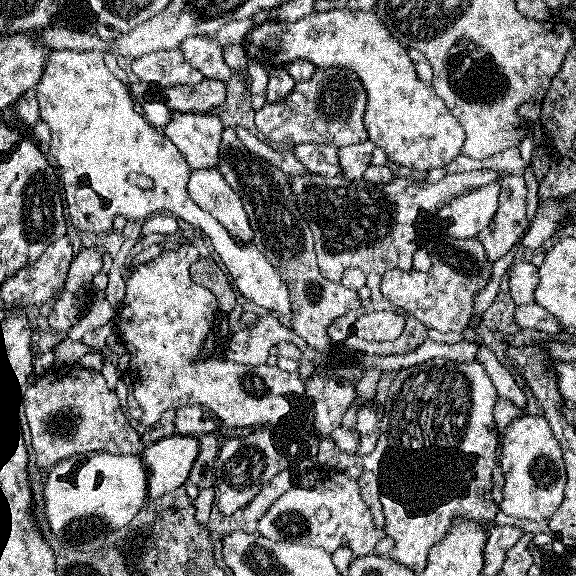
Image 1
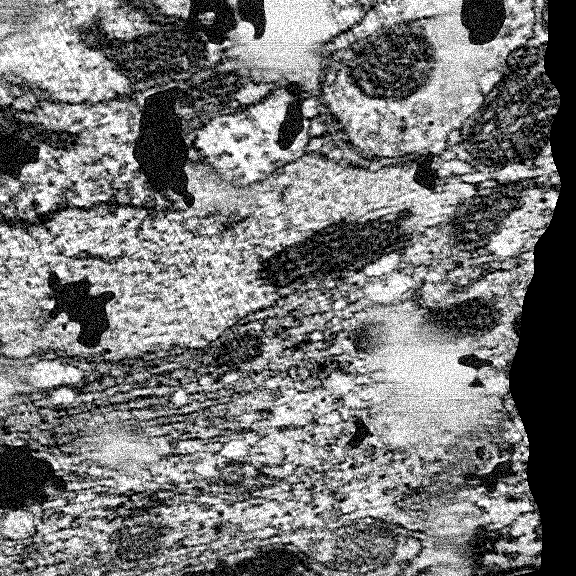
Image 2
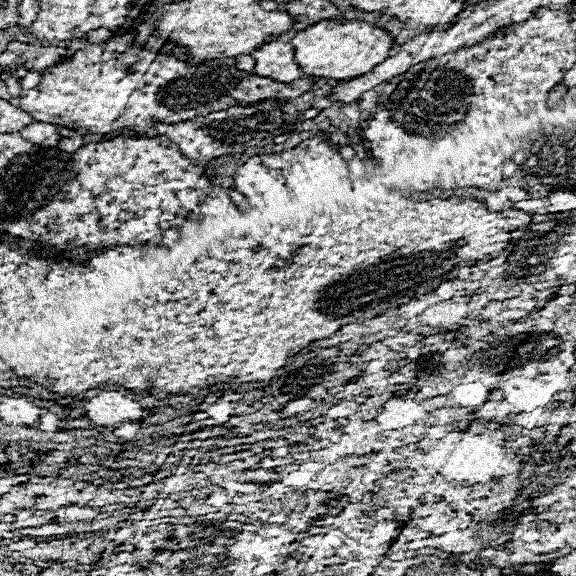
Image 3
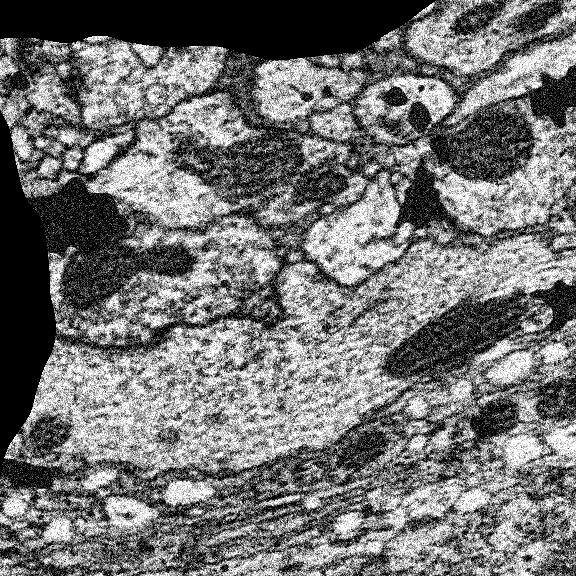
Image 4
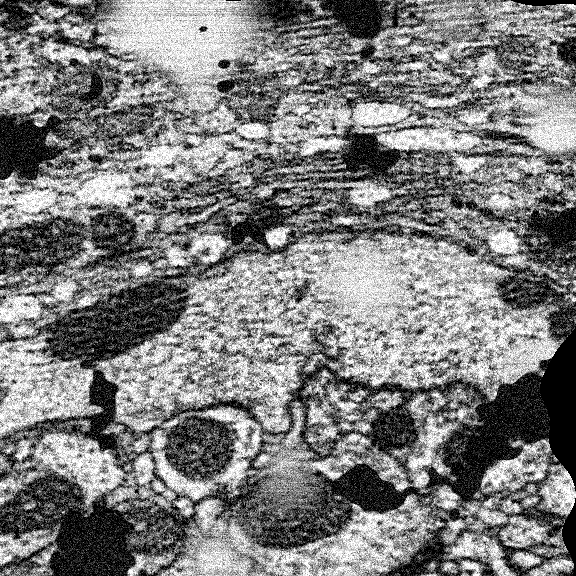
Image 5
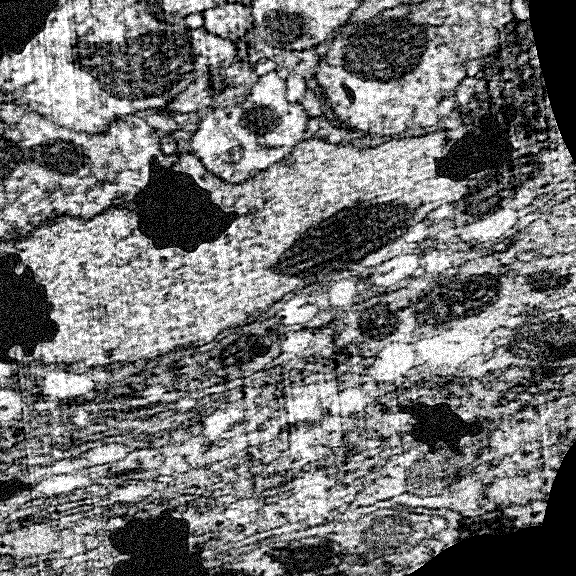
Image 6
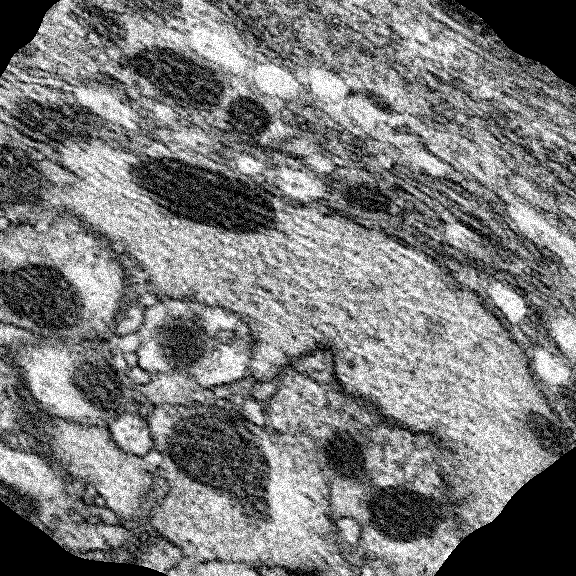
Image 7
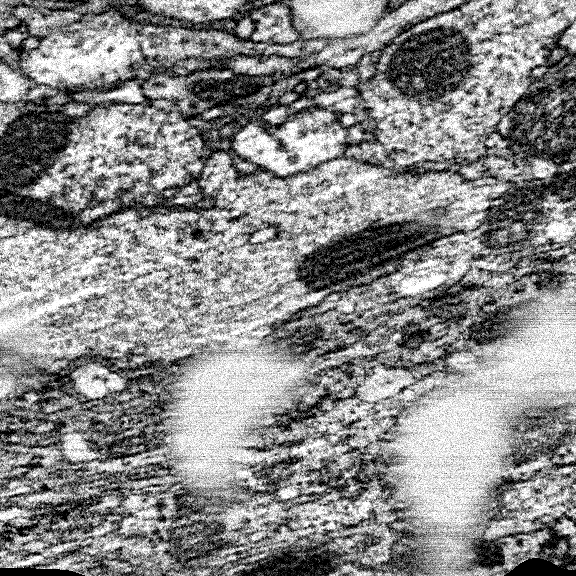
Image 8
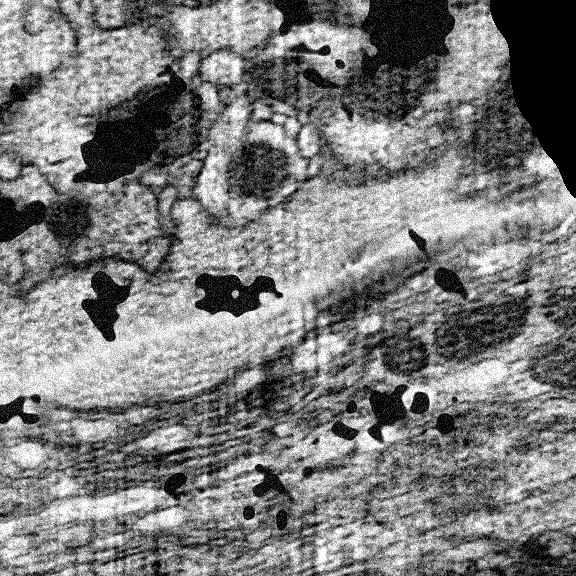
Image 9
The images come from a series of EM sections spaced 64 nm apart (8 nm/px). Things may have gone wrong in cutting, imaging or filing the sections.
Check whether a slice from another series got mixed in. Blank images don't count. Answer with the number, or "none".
1

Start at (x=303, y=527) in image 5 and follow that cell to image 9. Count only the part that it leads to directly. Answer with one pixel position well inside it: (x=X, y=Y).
(x=119, y=110)

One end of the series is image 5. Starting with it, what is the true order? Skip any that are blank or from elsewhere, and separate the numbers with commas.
5, 9, 7, 6, 4, 2, 3, 8

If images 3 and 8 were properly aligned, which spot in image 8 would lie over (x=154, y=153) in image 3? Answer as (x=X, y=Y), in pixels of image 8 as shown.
(x=156, y=116)

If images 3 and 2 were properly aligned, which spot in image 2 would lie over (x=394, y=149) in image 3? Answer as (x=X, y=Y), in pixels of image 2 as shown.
(x=352, y=112)

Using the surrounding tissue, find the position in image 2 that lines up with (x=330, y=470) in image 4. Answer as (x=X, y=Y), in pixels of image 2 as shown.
(x=201, y=368)

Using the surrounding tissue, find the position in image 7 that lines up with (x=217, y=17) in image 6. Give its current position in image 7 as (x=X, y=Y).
(x=137, y=444)

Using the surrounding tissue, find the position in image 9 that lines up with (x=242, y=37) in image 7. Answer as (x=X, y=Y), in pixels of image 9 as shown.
(x=469, y=404)

